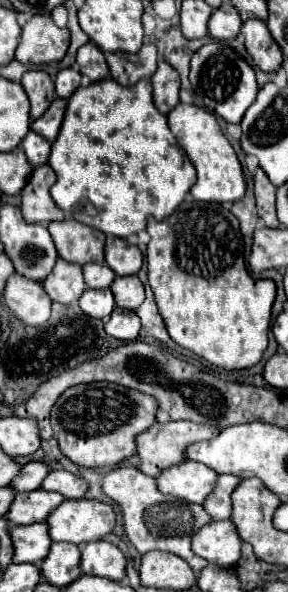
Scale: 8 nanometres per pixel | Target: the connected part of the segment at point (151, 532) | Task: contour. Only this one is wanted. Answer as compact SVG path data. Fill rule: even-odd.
M115 467L113 471L109 471L103 479L103 493L121 505L125 533L141 555L153 549L159 549L159 551L169 551L169 553L179 555L191 565L195 573L207 567L207 561L197 557L191 551L193 533L197 533L197 529L213 521L201 505L181 501L179 497L161 493L157 489L157 479L145 473L139 473L137 467Z

